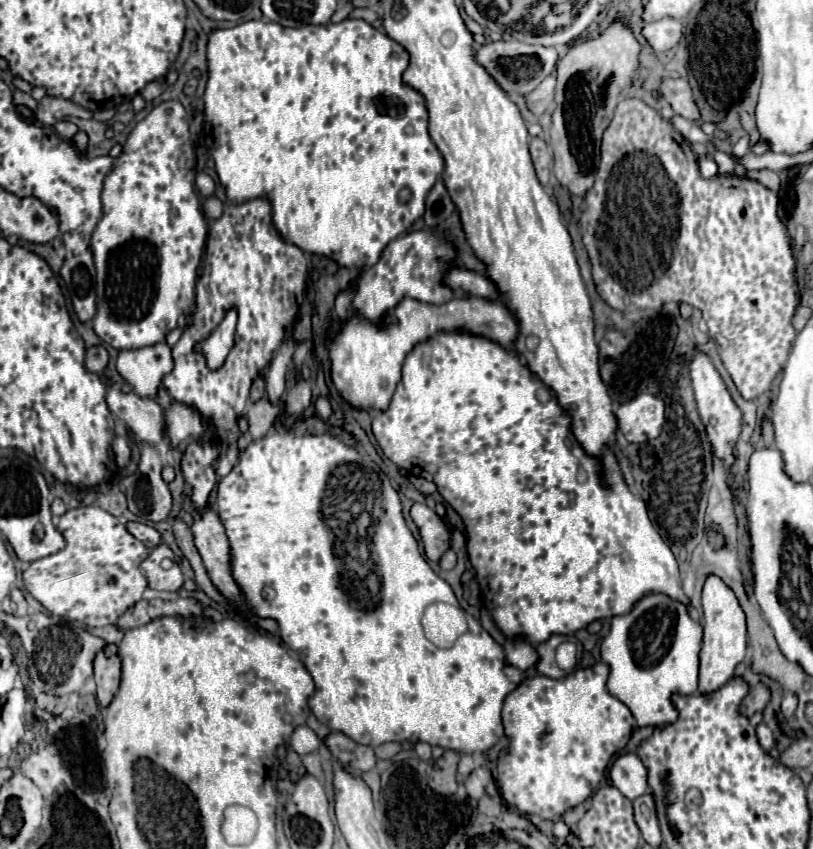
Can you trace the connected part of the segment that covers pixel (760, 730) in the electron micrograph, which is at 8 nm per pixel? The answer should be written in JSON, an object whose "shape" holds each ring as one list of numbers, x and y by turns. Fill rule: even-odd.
{"shape":[[760,723,760,725,756,725,756,737,758,737,758,743,760,743,760,747,762,749,772,749,774,747,774,737,772,737,772,731,764,725,764,723]]}

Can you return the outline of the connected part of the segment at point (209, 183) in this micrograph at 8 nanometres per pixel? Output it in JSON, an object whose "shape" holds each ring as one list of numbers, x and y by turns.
{"shape":[[200,173,196,177,196,187,198,187,198,191,200,191,202,197,210,197,214,193,214,181,206,173]]}

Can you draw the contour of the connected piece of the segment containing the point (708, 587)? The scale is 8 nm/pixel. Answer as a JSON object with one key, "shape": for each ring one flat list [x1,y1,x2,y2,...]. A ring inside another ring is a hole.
{"shape":[[710,575,706,579,702,591,702,607,704,607,704,645,700,651,700,677,698,677,698,693,710,695,718,691,728,679,734,675,738,663,742,663,746,655,746,619,744,611,738,605,736,595,728,589,722,579]]}

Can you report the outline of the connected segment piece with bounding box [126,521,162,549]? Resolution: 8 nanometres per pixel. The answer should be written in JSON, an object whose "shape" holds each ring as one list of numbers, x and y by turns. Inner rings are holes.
{"shape":[[128,521,126,529,128,529,128,533,130,533,132,537,136,537,138,541,142,541,148,549,156,547,156,545,162,541,162,539,160,539,160,533,158,533,154,527,150,527,150,525,136,523,136,521]]}

